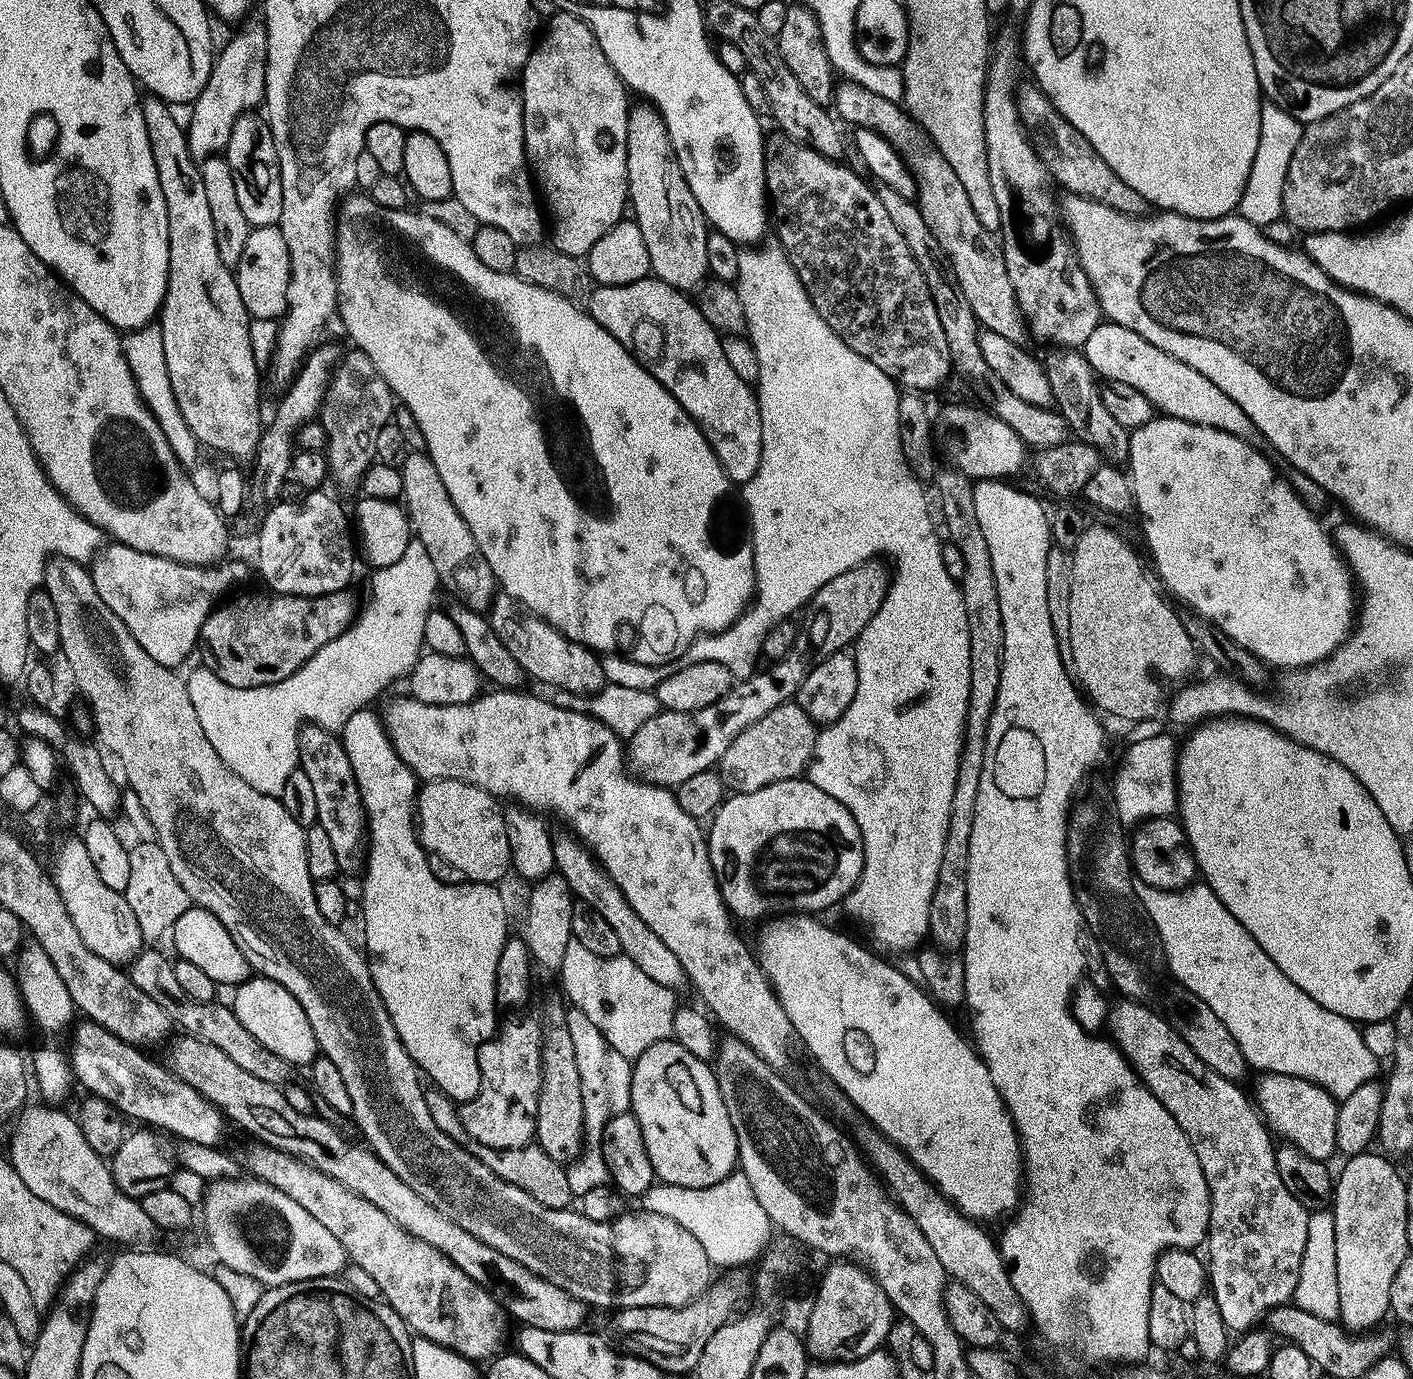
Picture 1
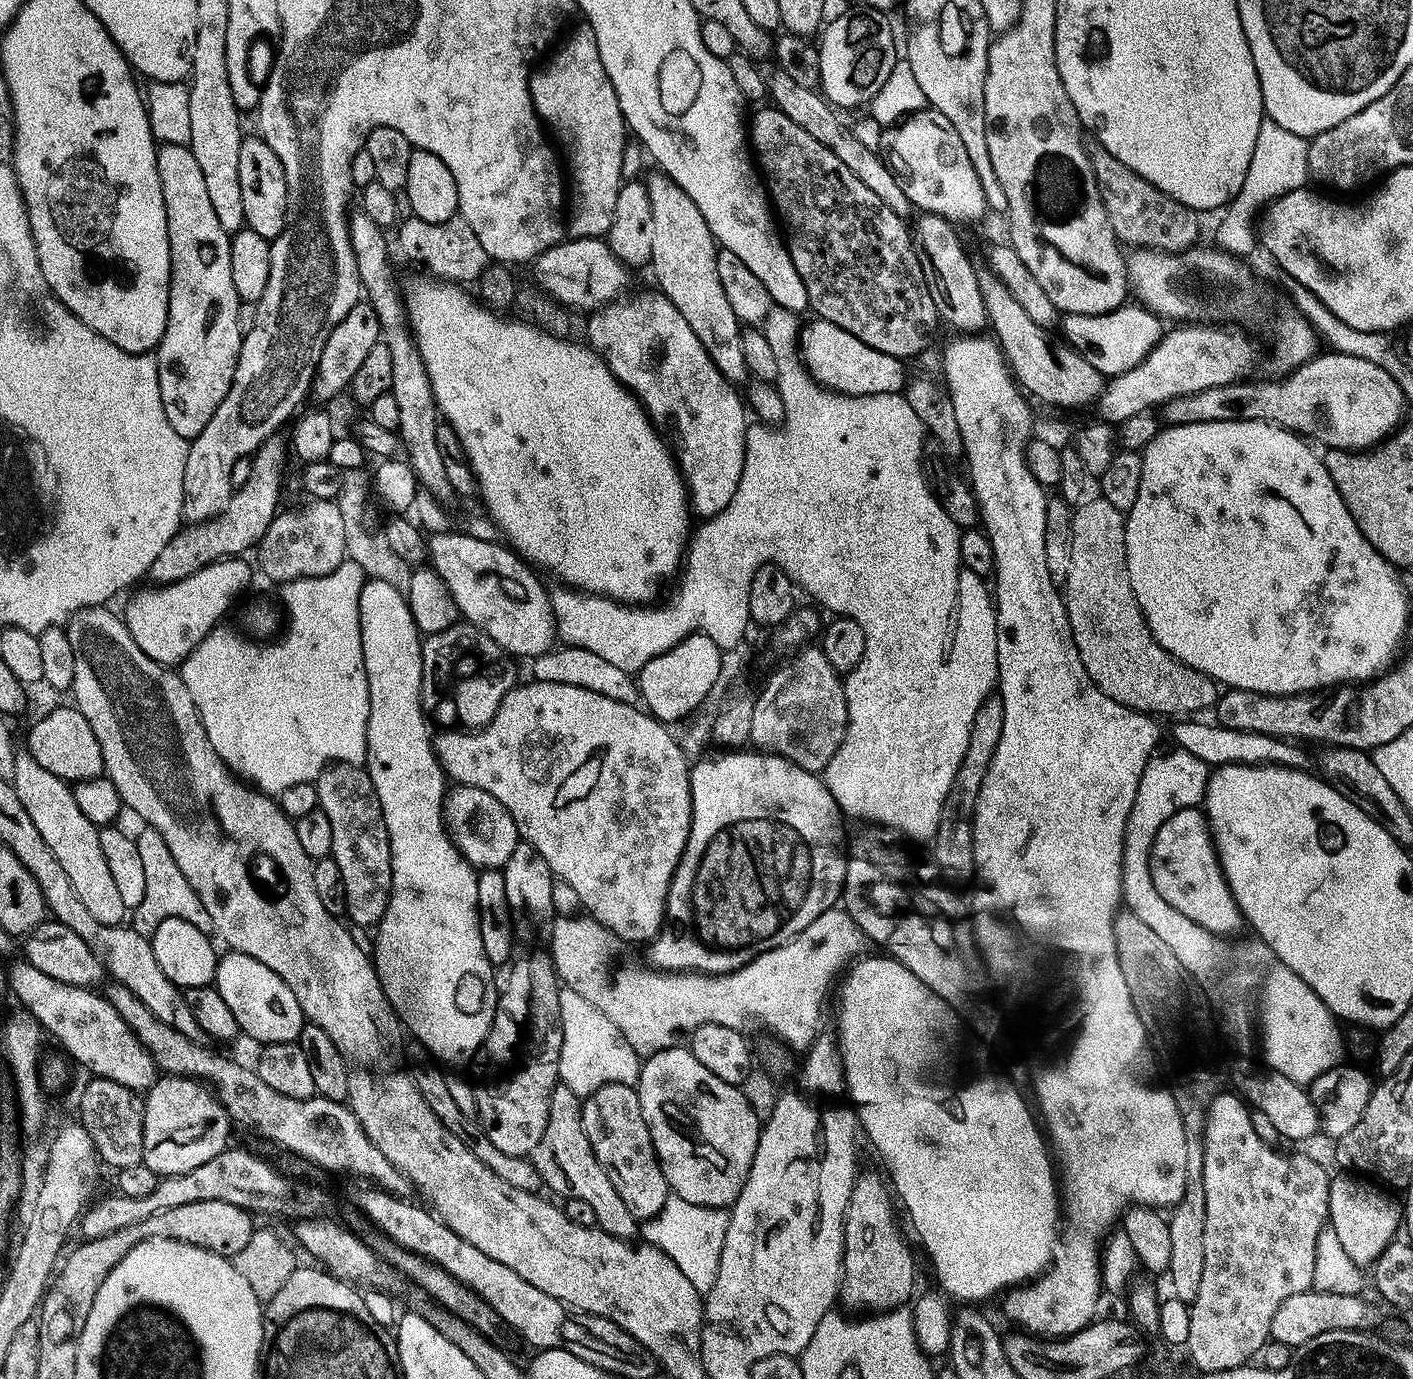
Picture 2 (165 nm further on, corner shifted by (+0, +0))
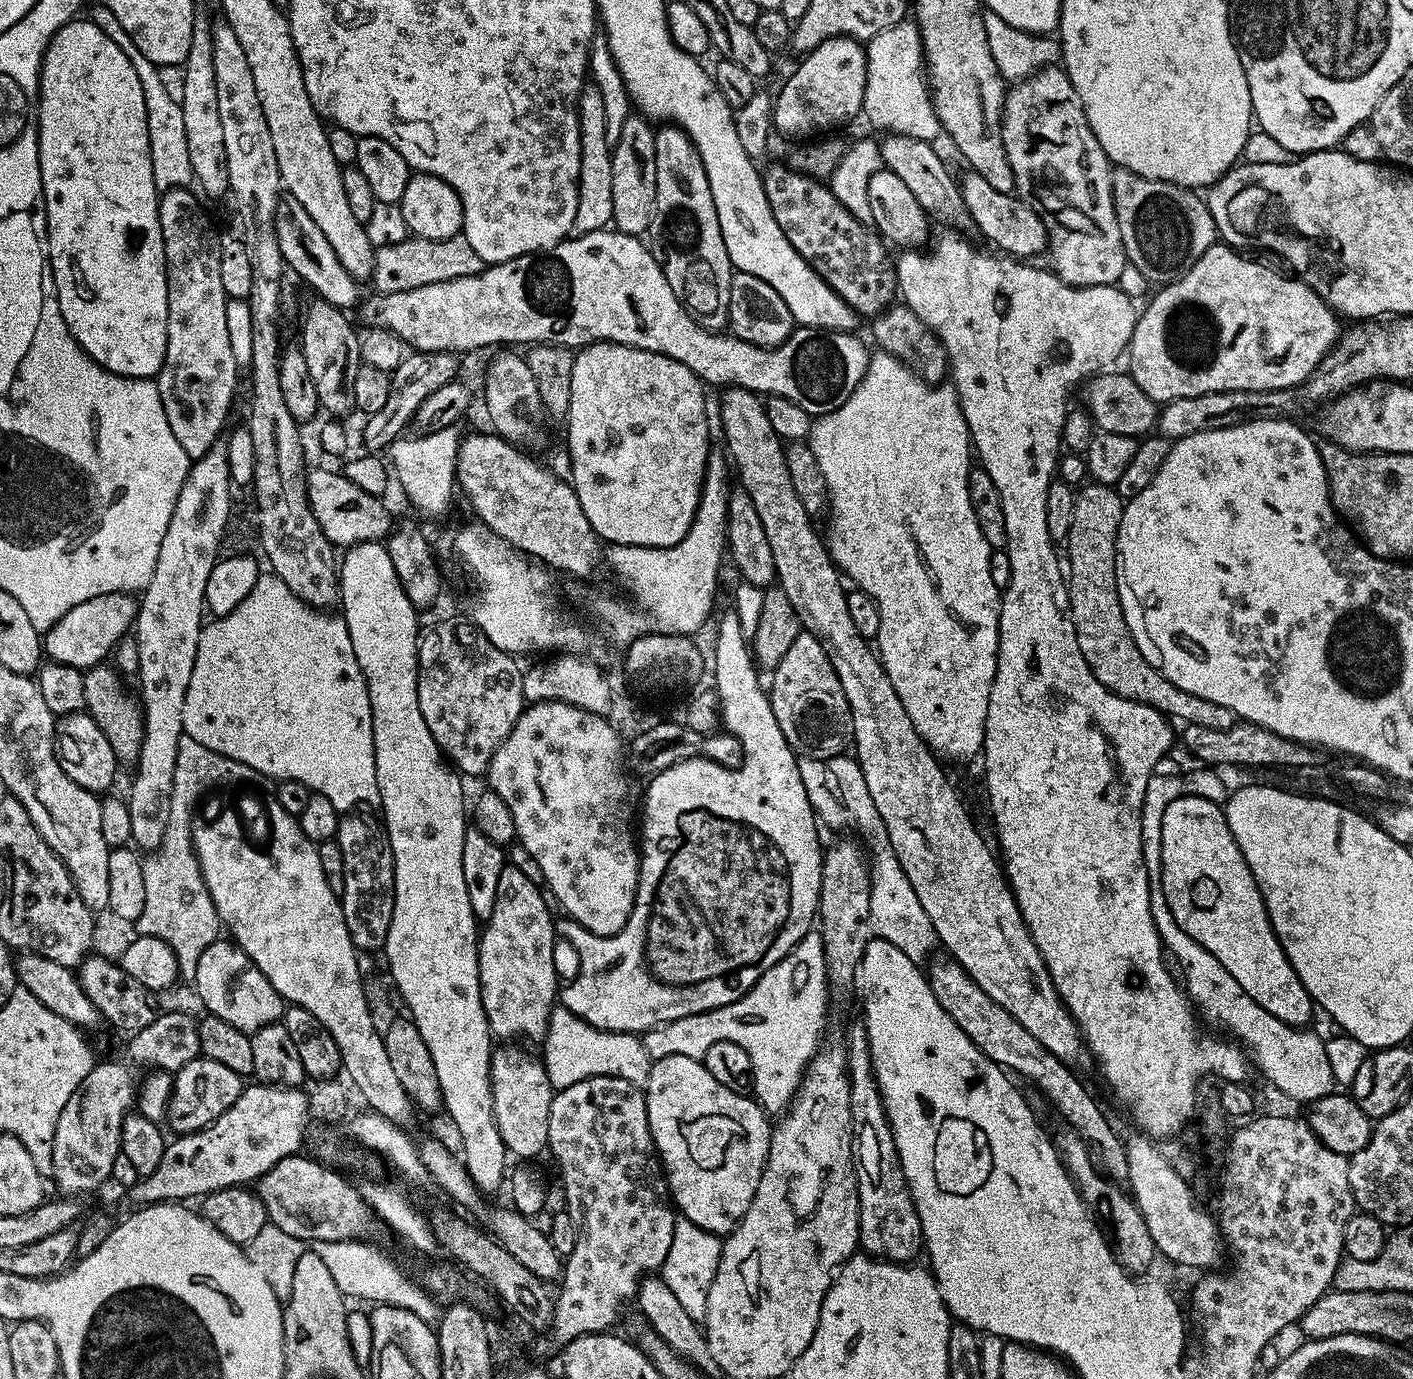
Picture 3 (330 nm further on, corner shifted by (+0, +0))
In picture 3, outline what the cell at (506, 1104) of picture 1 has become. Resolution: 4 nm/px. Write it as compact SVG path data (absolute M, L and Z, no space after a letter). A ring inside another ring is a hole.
M518 1046L500 1047L493 1051L491 1058L491 1092L494 1098L495 1121L498 1122L504 1147L519 1159L532 1160L547 1149L550 1102L554 1089L539 1059L534 1060L516 1048Z

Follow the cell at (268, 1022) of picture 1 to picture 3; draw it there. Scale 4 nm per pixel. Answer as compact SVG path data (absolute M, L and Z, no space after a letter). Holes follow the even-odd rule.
M224 938L216 939L210 946L206 946L206 950L202 950L202 958L198 958L196 967L194 987L211 1015L249 1034L267 1024L277 1023L284 1015L284 997L280 996L266 974L258 970L258 966L237 944L229 941L227 944Z

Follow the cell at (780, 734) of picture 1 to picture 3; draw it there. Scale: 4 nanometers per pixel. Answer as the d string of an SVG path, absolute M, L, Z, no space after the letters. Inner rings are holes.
M801 631L771 676L770 699L774 718L788 745L814 760L845 755L852 744L850 702L846 702L842 682L838 682L838 674L834 674L834 666L830 666L830 658L826 658L826 650L822 650L820 643L809 632Z

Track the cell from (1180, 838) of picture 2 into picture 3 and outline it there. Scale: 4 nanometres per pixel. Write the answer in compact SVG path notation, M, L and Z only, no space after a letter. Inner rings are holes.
M1179 796L1170 806L1166 806L1166 814L1162 814L1162 846L1160 847L1162 870L1160 885L1168 908L1174 914L1174 922L1194 938L1222 966L1226 966L1230 976L1238 982L1238 986L1258 1006L1276 1018L1293 1024L1295 1028L1311 1025L1312 995L1302 986L1294 966L1286 958L1279 938L1274 934L1268 911L1264 905L1262 894L1258 890L1258 882L1246 866L1246 858L1242 858L1242 850L1238 850L1238 842L1234 842L1234 834L1230 834L1230 826L1224 817L1224 809L1219 804L1207 801L1205 797Z

